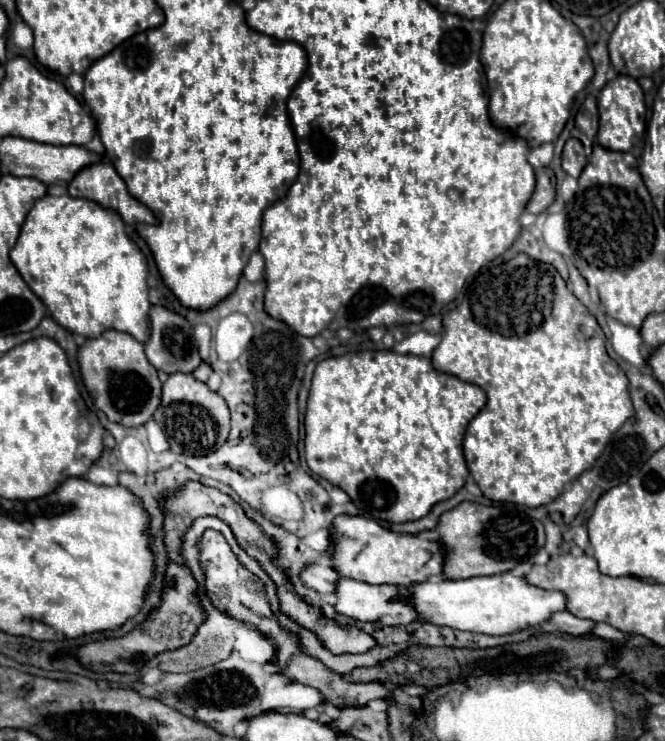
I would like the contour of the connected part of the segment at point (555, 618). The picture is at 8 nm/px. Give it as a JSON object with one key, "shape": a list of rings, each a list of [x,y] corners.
{"shape":[[[562,610],[560,614],[552,614],[552,618],[550,618],[548,622],[556,624],[562,632],[572,634],[572,636],[582,636],[582,634],[588,634],[588,632],[592,630],[592,626],[594,626],[594,622],[592,622],[592,620],[582,620],[582,618],[576,618],[576,616],[572,616],[570,612],[566,612],[566,610]]]}

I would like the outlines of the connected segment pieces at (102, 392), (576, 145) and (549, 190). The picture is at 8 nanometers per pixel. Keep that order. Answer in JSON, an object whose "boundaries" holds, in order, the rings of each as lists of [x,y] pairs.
{"boundaries":[[[[104,330],[96,338],[86,338],[86,342],[78,348],[78,366],[94,406],[102,410],[110,422],[122,426],[140,426],[152,418],[160,404],[162,384],[158,380],[156,368],[144,354],[144,346],[130,334]]],[[[570,138],[564,145],[561,156],[561,165],[568,175],[578,178],[586,166],[586,154],[582,142],[576,138]]],[[[536,168],[536,190],[526,206],[528,212],[540,214],[554,202],[554,172],[550,168]]]]}

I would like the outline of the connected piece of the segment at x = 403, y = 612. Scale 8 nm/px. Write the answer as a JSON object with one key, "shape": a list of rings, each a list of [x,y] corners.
{"shape":[[[338,578],[336,582],[336,602],[334,602],[334,610],[338,614],[344,614],[352,620],[360,620],[360,622],[380,622],[386,626],[402,626],[414,620],[420,620],[420,616],[406,604],[406,602],[392,602],[392,596],[400,594],[400,588],[396,586],[372,586],[366,582],[356,582],[352,578]]]}

